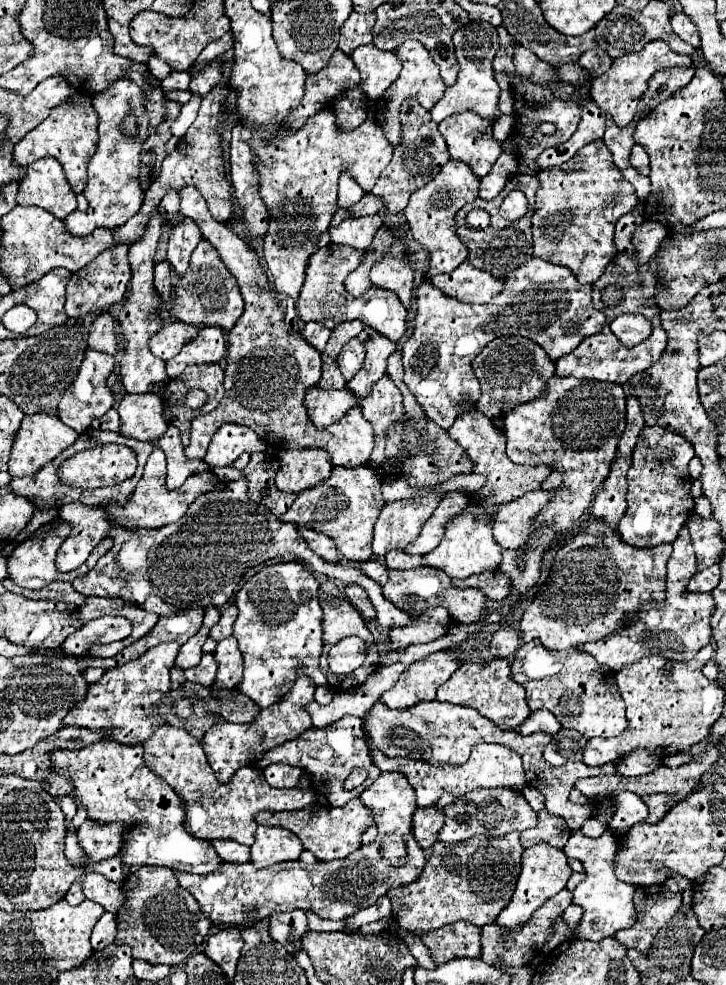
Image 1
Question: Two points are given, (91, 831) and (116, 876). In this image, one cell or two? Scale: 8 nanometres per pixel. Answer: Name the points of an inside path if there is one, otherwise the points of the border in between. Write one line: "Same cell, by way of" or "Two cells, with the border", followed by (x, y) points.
Two cells, with the border (87, 857), (90, 860), (93, 860), (94, 862), (100, 862), (102, 860), (115, 857), (115, 855), (118, 855), (119, 851), (123, 847)

